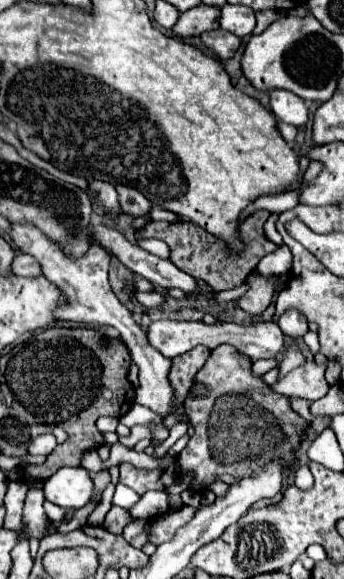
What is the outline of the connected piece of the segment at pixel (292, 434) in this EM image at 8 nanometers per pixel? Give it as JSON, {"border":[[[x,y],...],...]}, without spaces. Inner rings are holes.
{"border":[[[219,345],[217,349],[213,349],[207,363],[203,365],[203,369],[199,369],[199,373],[193,379],[195,383],[207,385],[209,393],[203,397],[193,395],[191,391],[187,393],[183,407],[191,419],[191,427],[195,429],[195,435],[189,439],[187,447],[179,453],[179,463],[181,463],[181,473],[187,473],[187,471],[195,473],[193,489],[199,493],[205,491],[205,483],[213,483],[215,477],[223,473],[233,477],[245,477],[255,471],[261,471],[269,461],[275,461],[275,459],[289,465],[293,461],[293,453],[303,441],[299,439],[301,431],[309,429],[309,423],[291,409],[289,397],[275,393],[261,377],[251,373],[251,363],[253,363],[251,357],[239,353],[235,347]]]}

